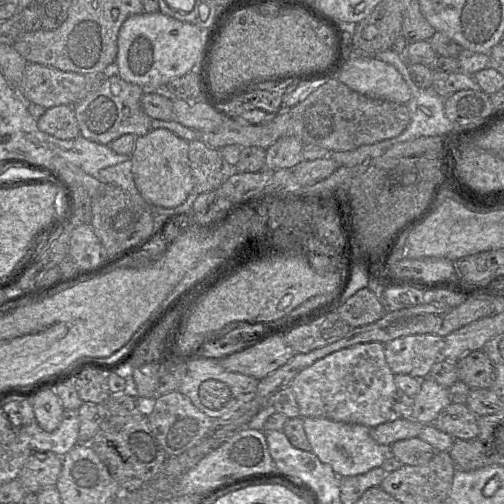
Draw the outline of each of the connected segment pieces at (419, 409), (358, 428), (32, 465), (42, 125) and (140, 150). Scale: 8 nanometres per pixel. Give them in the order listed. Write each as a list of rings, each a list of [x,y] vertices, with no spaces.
[[[431,378],[421,380],[421,389],[414,398],[412,419],[422,424],[433,424],[442,409],[452,403],[448,388]]]
[[[308,417],[303,420],[303,428],[312,452],[321,462],[331,466],[339,477],[364,474],[373,468],[381,467],[390,455],[390,446],[376,442],[371,436],[371,428],[362,424]]]
[[[31,453],[17,479],[27,492],[38,493],[44,488],[56,486],[61,470],[62,457],[55,453]]]
[[[59,105],[46,109],[37,119],[38,128],[55,138],[70,140],[80,135],[73,105]]]
[[[165,128],[138,136],[130,155],[134,183],[148,204],[174,208],[184,203],[194,182],[188,157],[189,143]]]

